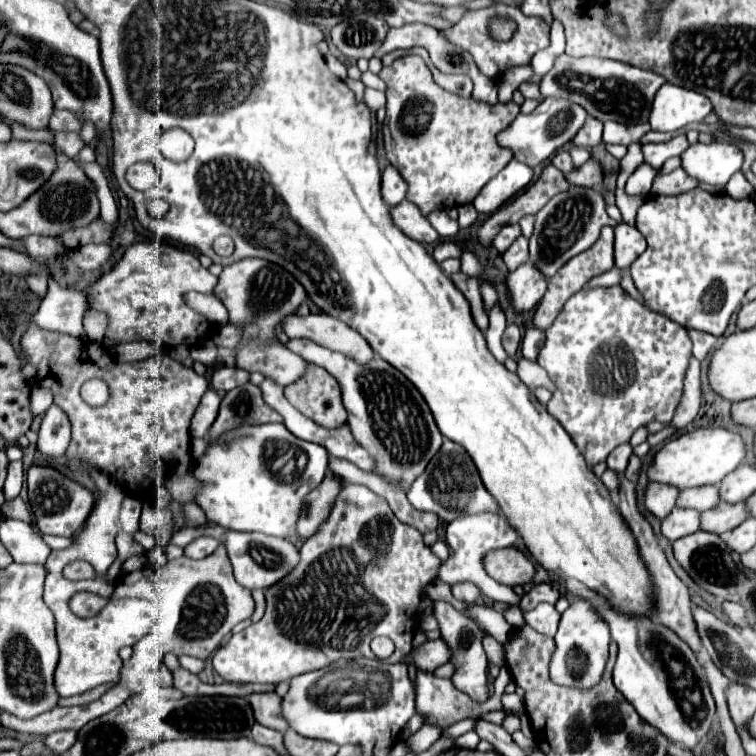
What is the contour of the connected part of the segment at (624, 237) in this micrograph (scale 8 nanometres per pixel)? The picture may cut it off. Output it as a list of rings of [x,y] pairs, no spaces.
[[[619,223],[615,227],[615,267],[627,269],[643,251],[645,251],[643,235],[635,227]]]

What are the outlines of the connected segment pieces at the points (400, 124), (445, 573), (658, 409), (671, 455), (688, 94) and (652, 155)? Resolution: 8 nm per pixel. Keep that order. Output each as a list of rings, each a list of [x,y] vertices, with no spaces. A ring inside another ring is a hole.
[[[405,55],[401,59],[395,59],[391,67],[381,69],[379,77],[387,83],[387,117],[383,123],[385,153],[409,185],[407,199],[415,203],[423,215],[429,215],[437,209],[451,209],[471,203],[479,195],[483,185],[511,161],[511,149],[499,147],[497,133],[505,131],[520,113],[520,106],[513,101],[487,105],[475,101],[473,97],[457,97],[441,89],[433,81],[431,71],[417,55]]]
[[[477,513],[477,515],[461,515],[457,519],[453,519],[447,525],[447,545],[451,549],[449,559],[445,561],[439,579],[443,579],[445,583],[453,585],[459,581],[471,581],[479,587],[481,595],[491,599],[491,601],[501,601],[505,605],[517,605],[520,602],[520,597],[513,593],[511,587],[501,585],[497,581],[491,581],[491,577],[487,575],[485,567],[483,567],[483,559],[487,557],[489,551],[495,549],[505,549],[515,545],[517,541],[517,531],[507,523],[507,519],[501,513]]]
[[[613,285],[613,287],[595,287],[595,289],[587,289],[583,287],[581,291],[577,291],[563,307],[563,311],[559,313],[559,317],[553,321],[553,325],[547,329],[547,339],[545,339],[545,345],[543,349],[539,351],[537,355],[537,363],[547,371],[549,379],[557,385],[551,401],[547,403],[547,411],[563,425],[563,429],[571,435],[571,439],[575,441],[575,445],[579,447],[579,451],[583,453],[585,461],[587,461],[587,467],[593,467],[601,461],[607,459],[607,455],[623,445],[623,443],[629,443],[631,435],[643,427],[645,423],[649,421],[659,421],[663,425],[671,423],[679,403],[681,403],[681,397],[683,397],[683,379],[685,379],[685,373],[687,373],[687,367],[689,367],[689,359],[691,359],[691,337],[689,337],[689,331],[685,327],[681,327],[679,323],[667,319],[665,315],[661,313],[655,313],[655,311],[649,311],[643,303],[639,303],[637,299],[633,299],[621,285]]]
[[[701,427],[667,441],[663,449],[657,451],[649,467],[649,479],[673,485],[677,489],[717,485],[745,461],[745,455],[747,449],[741,435],[731,433],[725,427]]]
[[[665,83],[655,95],[649,125],[653,131],[677,131],[689,123],[701,123],[711,111],[713,105],[705,95]]]
[[[677,135],[675,139],[665,141],[665,143],[647,143],[647,145],[643,145],[643,157],[645,157],[643,161],[659,171],[669,157],[681,155],[687,147],[689,147],[689,143],[687,143],[685,135]]]

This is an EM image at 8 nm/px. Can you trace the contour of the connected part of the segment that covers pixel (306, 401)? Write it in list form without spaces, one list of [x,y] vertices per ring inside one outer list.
[[[309,367],[307,375],[285,387],[287,401],[323,427],[339,427],[347,421],[337,381],[321,367]]]

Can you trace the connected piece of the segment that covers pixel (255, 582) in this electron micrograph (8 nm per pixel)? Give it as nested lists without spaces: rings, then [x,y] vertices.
[[[227,531],[223,543],[227,547],[235,579],[247,589],[267,589],[269,585],[283,579],[299,561],[297,547],[291,541],[279,537],[251,537],[249,533]]]

